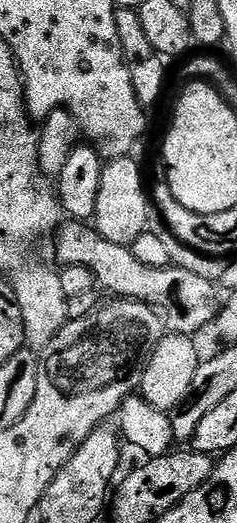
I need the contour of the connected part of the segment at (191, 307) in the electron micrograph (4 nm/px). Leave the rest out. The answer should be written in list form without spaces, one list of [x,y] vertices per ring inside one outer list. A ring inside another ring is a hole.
[[[85,221],[62,222],[55,232],[56,239],[58,264],[66,267],[83,265],[91,269],[100,290],[110,291],[108,294],[118,299],[134,299],[146,303],[157,312],[166,332],[193,337],[196,336],[196,331],[203,330],[208,323],[210,326],[217,318],[219,287],[207,277],[199,277],[188,269],[174,265],[163,269],[143,265],[143,261],[136,259],[132,247],[107,241],[107,237],[97,232],[96,226]]]

